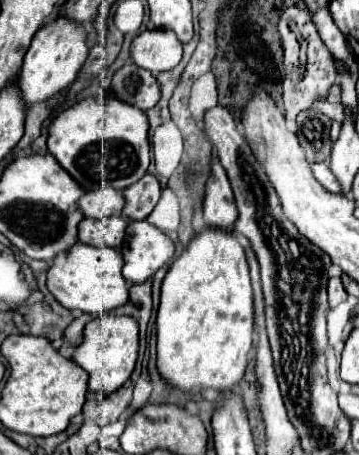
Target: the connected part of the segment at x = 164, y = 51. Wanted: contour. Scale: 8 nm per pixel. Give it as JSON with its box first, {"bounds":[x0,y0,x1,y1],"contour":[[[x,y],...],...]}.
{"bounds":[130,29,182,73],"contour":[[[146,29],[134,37],[130,47],[132,61],[150,73],[174,69],[182,59],[182,43],[172,31]]]}

